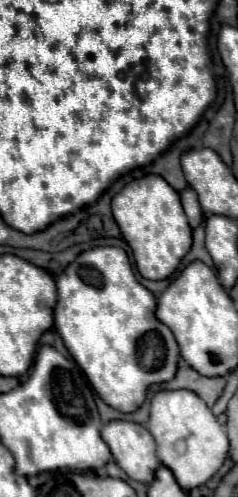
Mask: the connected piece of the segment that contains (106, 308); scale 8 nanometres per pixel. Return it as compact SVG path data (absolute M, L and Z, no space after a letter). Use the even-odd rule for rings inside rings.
M100 246L78 254L56 278L58 304L54 308L54 328L62 336L68 352L84 370L98 396L118 412L136 412L146 400L152 384L168 382L178 370L178 344L172 332L154 316L156 298L134 276L128 254L118 246Z

